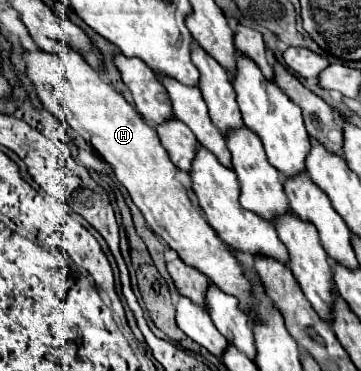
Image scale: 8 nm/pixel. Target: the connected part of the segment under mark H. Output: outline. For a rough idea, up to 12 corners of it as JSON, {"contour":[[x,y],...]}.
{"contour":[[70,46],[24,50],[42,106],[148,226],[252,314],[230,248],[150,128]]}

